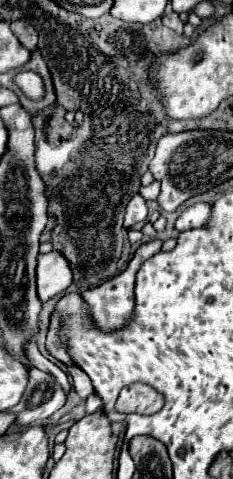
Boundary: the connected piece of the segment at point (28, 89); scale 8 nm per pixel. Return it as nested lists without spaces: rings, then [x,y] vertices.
[[[20,72],[20,76],[22,76],[22,90],[24,90],[24,94],[28,96],[28,98],[40,98],[42,94],[44,94],[44,86],[42,86],[42,78],[38,76],[38,74],[34,74],[34,72]]]

